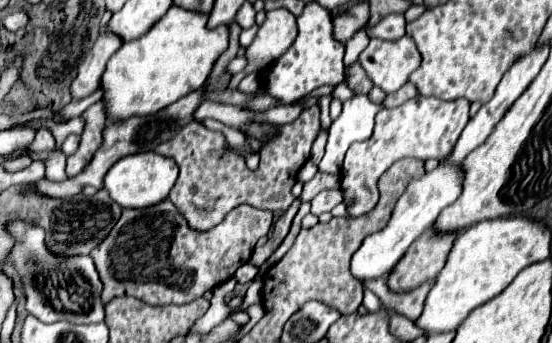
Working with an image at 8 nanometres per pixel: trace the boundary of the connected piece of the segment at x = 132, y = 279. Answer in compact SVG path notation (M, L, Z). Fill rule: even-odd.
M164 200L156 206L142 210L124 210L112 232L106 236L106 240L100 246L96 246L90 254L104 284L102 302L108 304L112 298L118 296L134 296L152 306L188 304L204 296L206 290L212 290L222 282L230 280L238 270L238 266L250 260L254 244L258 242L258 238L270 232L270 226L272 226L272 214L252 206L236 206L234 212L230 212L224 222L220 222L214 230L206 232L194 232L192 228L188 228L186 220L174 208L174 204L170 204L170 200Z

